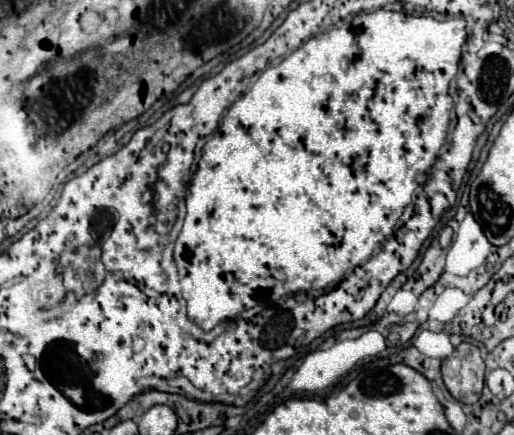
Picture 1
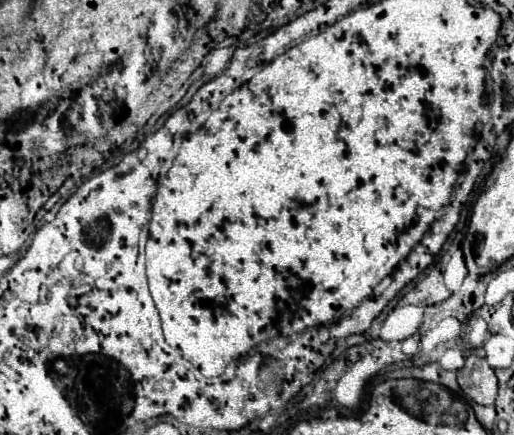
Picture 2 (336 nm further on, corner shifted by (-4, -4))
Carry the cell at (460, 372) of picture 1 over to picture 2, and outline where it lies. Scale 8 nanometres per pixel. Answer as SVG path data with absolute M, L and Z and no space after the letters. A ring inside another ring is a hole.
M468 355L464 367L456 371L458 385L478 405L492 405L498 395L498 381L494 369L480 355Z

